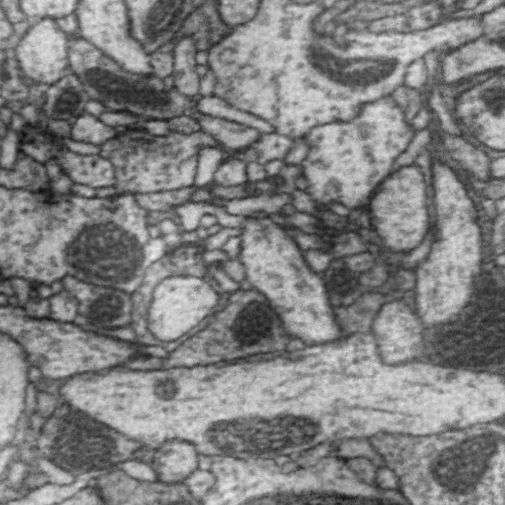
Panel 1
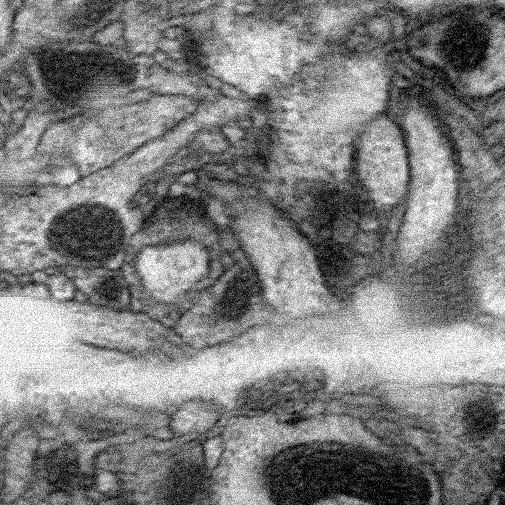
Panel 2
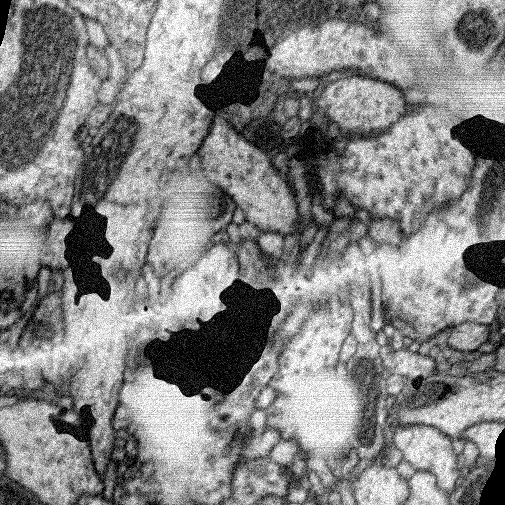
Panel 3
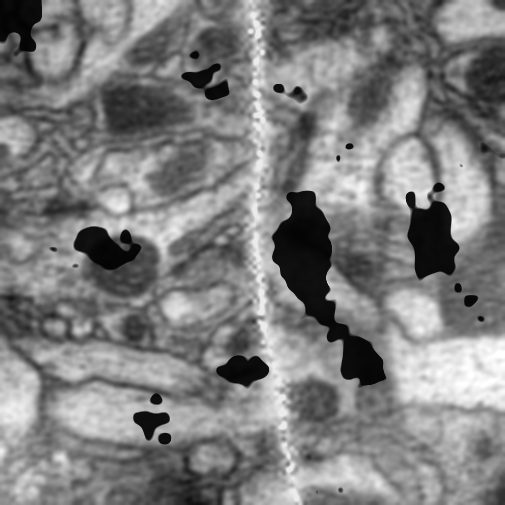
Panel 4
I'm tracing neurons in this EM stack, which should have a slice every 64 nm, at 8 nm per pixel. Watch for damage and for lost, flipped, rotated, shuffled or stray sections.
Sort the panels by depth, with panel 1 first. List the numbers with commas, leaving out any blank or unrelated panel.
1, 3, 2, 4

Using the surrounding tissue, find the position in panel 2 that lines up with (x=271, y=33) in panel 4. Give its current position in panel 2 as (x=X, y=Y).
(x=212, y=24)

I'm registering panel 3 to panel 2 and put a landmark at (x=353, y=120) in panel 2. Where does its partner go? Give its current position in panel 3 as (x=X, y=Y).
(x=404, y=142)

